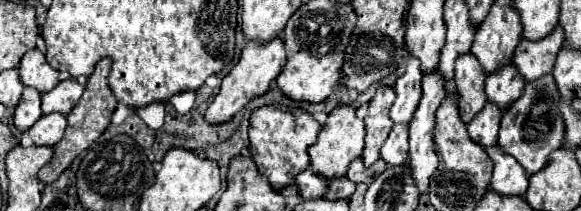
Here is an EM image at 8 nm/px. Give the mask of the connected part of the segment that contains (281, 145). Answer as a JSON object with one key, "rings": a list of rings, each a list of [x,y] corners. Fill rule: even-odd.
{"rings":[[[268,104],[262,108],[256,108],[250,116],[250,150],[252,158],[260,170],[272,184],[272,188],[284,188],[294,182],[296,174],[308,168],[308,146],[312,146],[318,138],[320,124],[318,120],[296,106],[284,106],[284,104]]]}

